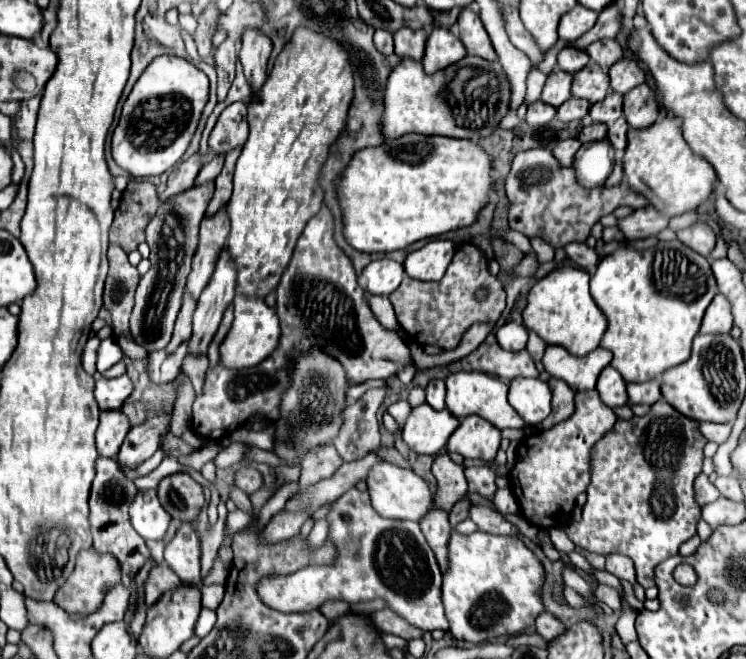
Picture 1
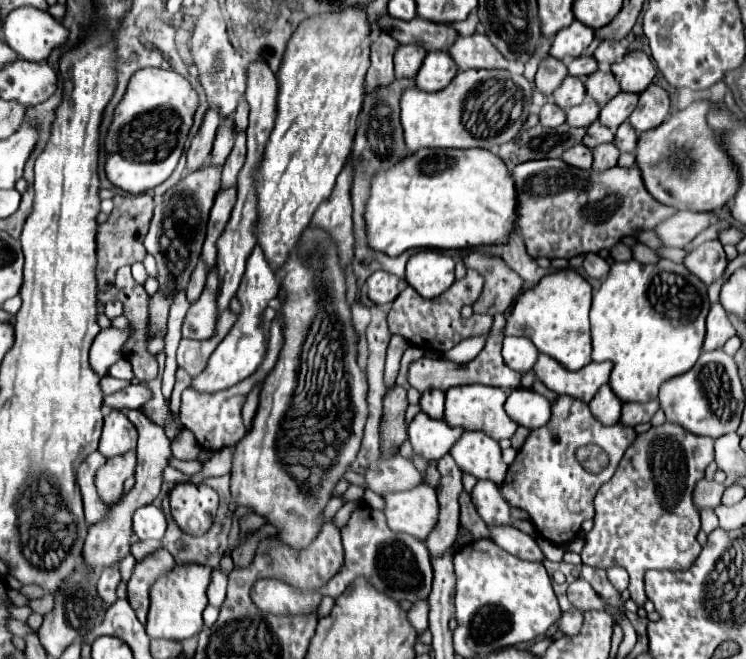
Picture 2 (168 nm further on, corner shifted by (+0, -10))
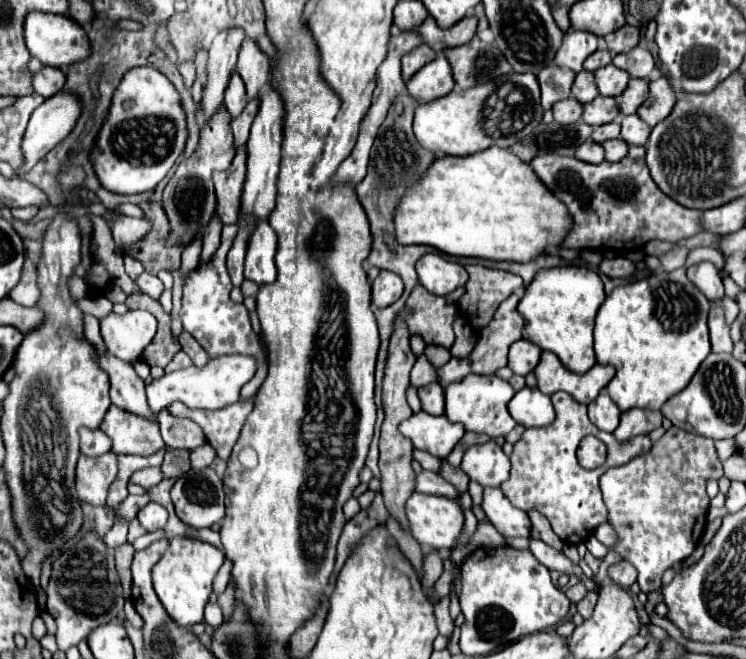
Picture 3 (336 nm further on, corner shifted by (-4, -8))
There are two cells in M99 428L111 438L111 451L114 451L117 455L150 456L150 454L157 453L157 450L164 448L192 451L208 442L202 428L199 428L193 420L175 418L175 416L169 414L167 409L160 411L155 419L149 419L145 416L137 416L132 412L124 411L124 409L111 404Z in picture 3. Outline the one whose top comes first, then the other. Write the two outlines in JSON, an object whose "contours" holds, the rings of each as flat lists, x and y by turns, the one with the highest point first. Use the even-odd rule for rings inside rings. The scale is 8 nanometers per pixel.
{"contours":[[[114,404,109,406,99,428,111,438,111,451,117,455,150,456,165,448,158,419,137,416]],[[167,409,156,415,165,448,195,450,208,442,204,431,193,420,175,418]]]}

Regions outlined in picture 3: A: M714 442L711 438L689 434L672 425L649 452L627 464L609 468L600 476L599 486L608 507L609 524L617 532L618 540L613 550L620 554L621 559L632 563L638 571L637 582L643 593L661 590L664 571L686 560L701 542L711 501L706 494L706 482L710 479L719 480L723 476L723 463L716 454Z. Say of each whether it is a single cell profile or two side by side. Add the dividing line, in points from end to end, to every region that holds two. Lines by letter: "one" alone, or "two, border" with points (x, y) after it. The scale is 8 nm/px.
A: one

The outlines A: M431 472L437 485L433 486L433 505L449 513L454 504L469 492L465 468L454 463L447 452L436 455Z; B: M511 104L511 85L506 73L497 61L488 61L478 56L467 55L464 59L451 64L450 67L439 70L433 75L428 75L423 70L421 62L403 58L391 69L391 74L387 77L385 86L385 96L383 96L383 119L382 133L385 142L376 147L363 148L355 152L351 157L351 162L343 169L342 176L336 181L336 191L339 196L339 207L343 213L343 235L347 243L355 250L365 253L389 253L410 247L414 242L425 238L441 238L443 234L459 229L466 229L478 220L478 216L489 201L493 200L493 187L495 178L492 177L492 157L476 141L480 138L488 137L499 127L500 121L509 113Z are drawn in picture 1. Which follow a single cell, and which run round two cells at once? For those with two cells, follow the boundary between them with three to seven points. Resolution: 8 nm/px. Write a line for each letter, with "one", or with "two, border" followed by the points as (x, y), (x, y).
A: one
B: two, border (385, 139), (407, 133), (422, 133), (425, 135), (467, 138), (471, 141)

